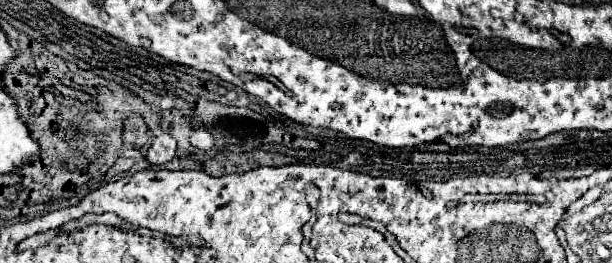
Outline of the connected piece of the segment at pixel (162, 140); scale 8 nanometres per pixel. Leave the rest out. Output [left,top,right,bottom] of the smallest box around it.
[147,132,177,166]

